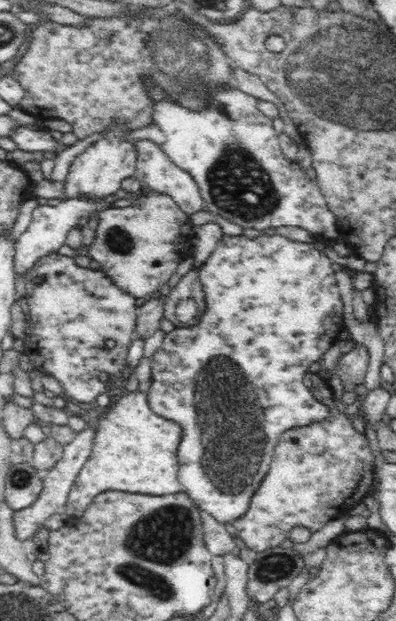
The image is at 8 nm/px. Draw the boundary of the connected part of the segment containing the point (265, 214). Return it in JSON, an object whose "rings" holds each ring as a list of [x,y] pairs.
{"rings":[[[232,85],[231,90],[215,94],[215,98],[207,102],[207,109],[198,112],[183,109],[178,102],[159,100],[154,123],[157,130],[141,130],[140,137],[158,143],[175,165],[191,174],[208,212],[219,214],[221,218],[239,224],[244,229],[256,228],[265,232],[265,228],[300,226],[311,234],[323,235],[323,238],[339,238],[338,218],[331,212],[318,183],[310,180],[296,161],[291,161],[283,154],[272,119],[258,110],[258,99],[254,96]]]}

